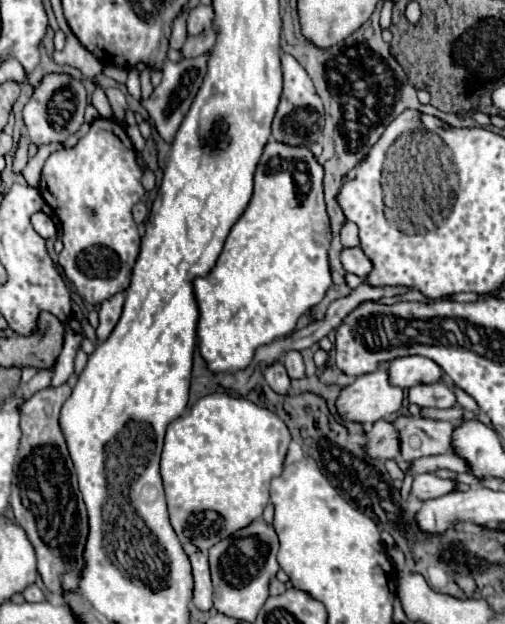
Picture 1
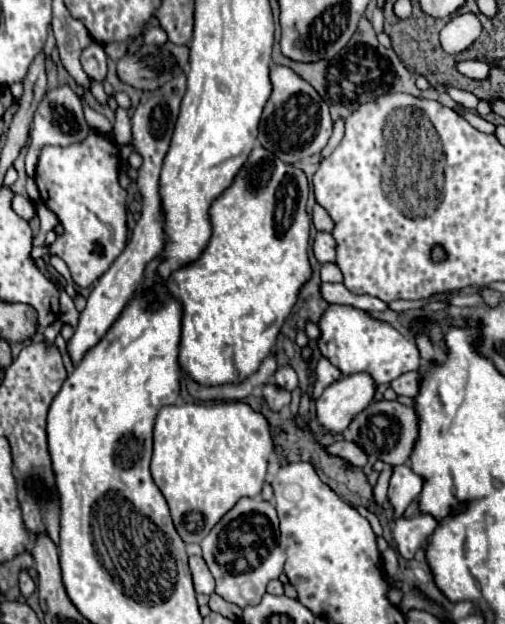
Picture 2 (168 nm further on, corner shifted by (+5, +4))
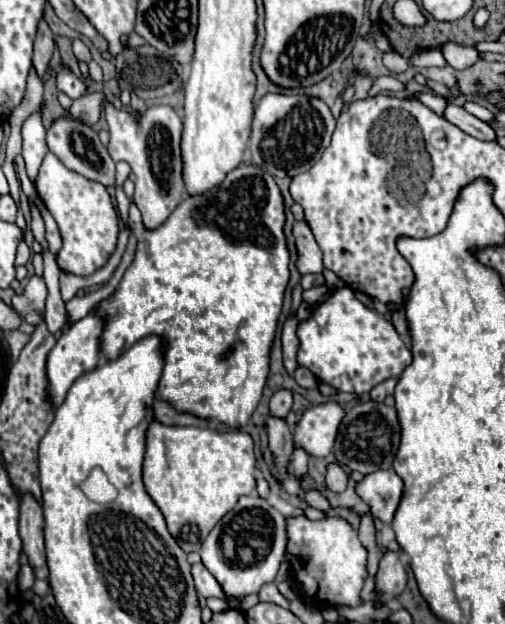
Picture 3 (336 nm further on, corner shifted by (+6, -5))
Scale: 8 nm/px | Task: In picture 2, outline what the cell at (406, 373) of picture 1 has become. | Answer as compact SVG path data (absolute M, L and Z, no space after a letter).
M329 305L329 309L325 311L319 323L319 329L321 329L321 337L319 337L321 353L335 367L339 367L343 375L365 371L375 379L375 383L383 385L397 379L401 373L419 371L421 357L419 357L417 343L401 335L389 323L367 317L365 311L345 307L345 305Z

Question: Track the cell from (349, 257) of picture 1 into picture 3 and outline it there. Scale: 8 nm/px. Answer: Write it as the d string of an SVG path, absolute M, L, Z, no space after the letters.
M294 222L292 226L292 234L296 238L296 252L298 252L298 260L296 260L296 268L298 272L310 274L310 272L322 272L322 250L316 244L310 228L304 222Z

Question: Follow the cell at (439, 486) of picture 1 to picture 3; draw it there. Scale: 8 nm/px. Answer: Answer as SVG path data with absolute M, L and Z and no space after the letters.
M376 470L366 474L356 482L356 494L368 504L370 512L380 518L384 524L390 524L394 512L402 498L404 482L394 470Z

